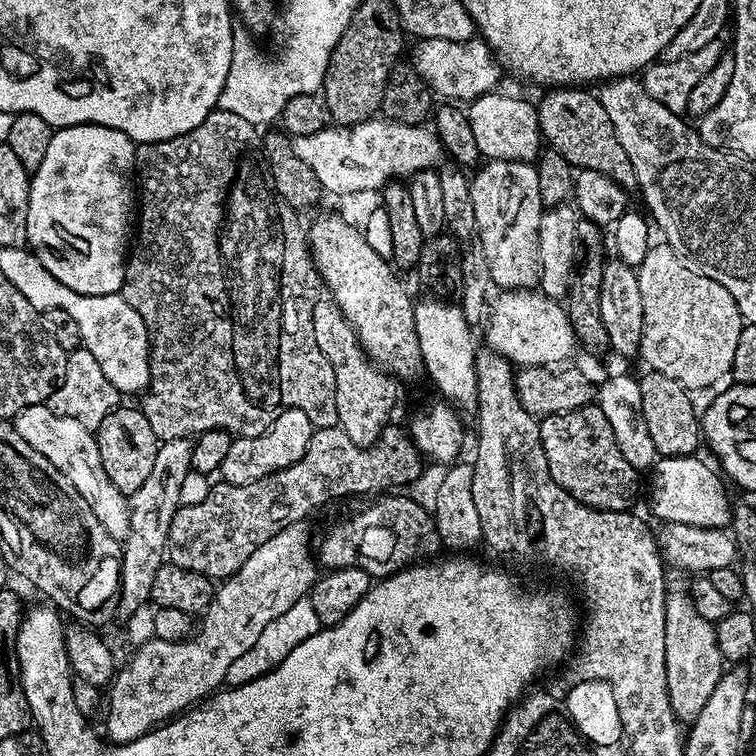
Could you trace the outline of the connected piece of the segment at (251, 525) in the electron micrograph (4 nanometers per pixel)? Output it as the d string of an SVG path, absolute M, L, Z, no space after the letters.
M389 423L379 440L368 448L360 448L354 442L350 442L350 434L343 432L339 426L316 428L310 438L310 446L306 446L306 454L302 454L302 458L298 458L294 466L286 466L286 470L278 470L246 486L220 482L217 483L217 488L216 485L209 487L202 502L194 502L194 506L177 508L168 531L167 559L180 568L207 576L213 582L223 582L239 570L242 562L246 562L246 558L250 558L250 554L254 554L258 546L270 542L270 538L274 538L274 534L278 534L283 528L307 521L309 519L307 516L315 508L322 507L328 499L340 500L343 496L364 496L367 492L384 494L389 490L399 489L396 487L406 483L407 480L418 479L425 461L420 451L416 449L416 443L412 441L411 435L405 429L403 432L400 427L399 423Z

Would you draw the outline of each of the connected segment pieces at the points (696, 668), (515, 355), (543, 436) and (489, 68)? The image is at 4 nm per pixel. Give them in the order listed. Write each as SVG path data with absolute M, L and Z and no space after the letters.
M672 570L666 576L664 593L666 606L666 690L672 713L682 722L691 722L698 714L714 686L724 677L726 661L716 645L716 629L713 621L702 618L690 595L690 580L685 573Z
M504 290L500 297L493 299L486 316L488 324L488 344L491 351L505 356L516 366L551 365L556 366L572 351L577 351L576 332L568 320L563 303L549 298L539 290Z
M593 402L580 409L556 416L545 416L540 420L540 441L546 450L546 462L550 466L550 474L562 490L566 490L575 500L591 508L603 512L626 512L636 500L636 491L640 488L638 470L622 458L622 450L618 450L618 442L614 438L614 430L610 422L606 422L606 414L602 414L599 403Z
M430 38L429 40L420 40L416 45L417 48L413 50L410 63L412 69L427 82L429 88L437 97L445 96L443 98L448 102L471 102L484 96L486 93L493 91L497 87L496 84L502 75L502 69L496 63L496 57L492 55L492 49L479 38L473 38L468 41L447 41L446 38Z

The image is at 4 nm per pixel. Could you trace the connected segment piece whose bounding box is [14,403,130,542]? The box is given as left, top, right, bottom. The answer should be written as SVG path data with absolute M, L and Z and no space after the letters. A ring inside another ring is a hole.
M47 403L23 408L14 417L14 427L18 434L22 434L22 442L38 450L38 454L42 454L42 458L46 458L51 466L64 475L66 482L70 482L70 486L74 486L74 490L82 494L90 510L94 510L94 518L102 522L106 534L110 534L118 542L123 541L128 534L130 504L102 470L93 429L82 426L82 422L74 422L74 418L54 414Z

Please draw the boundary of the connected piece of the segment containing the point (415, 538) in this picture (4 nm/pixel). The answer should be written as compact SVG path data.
M384 494L373 504L365 506L361 512L356 512L353 516L348 516L345 520L340 520L318 544L318 560L325 569L333 568L361 568L366 570L373 578L390 578L396 572L405 571L409 566L427 561L436 551L441 551L440 534L436 529L433 520L433 513L423 508L416 500L411 500L408 496L396 496L400 494Z

